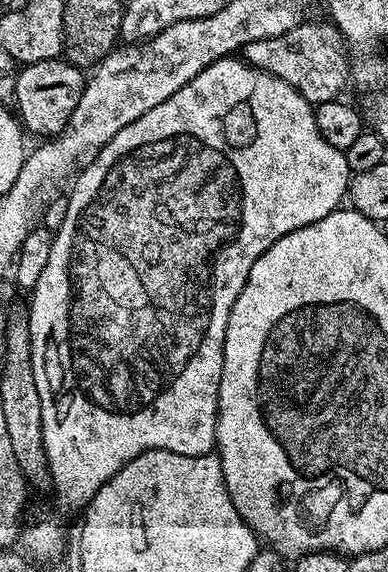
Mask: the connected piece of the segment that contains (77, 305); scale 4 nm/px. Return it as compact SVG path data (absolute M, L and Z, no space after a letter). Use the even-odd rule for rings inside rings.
M233 55L233 56L231 56L231 57L223 57L223 58L222 58L222 59L218 59L218 60L217 60L217 61L215 61L215 62L214 62L214 63L210 63L210 67L206 67L206 68L205 68L205 69L204 69L204 70L203 70L203 71L201 71L201 72L200 72L200 73L199 73L199 74L198 74L198 75L194 75L194 79L190 79L190 83L186 83L186 87L182 87L182 88L181 88L181 89L179 89L179 90L178 90L178 91L174 91L174 95L170 95L170 99L166 99L166 103L158 103L158 107L154 107L154 111L146 111L146 115L142 115L142 119L134 119L134 123L130 123L130 124L129 124L129 125L127 125L127 126L126 126L126 127L122 127L122 131L118 131L118 135L114 135L114 143L116 143L116 145L114 145L114 151L120 151L120 153L122 153L122 151L126 151L126 153L122 153L122 155L120 155L120 157L114 157L114 161L112 161L112 165L110 165L110 167L108 167L108 171L106 171L106 173L104 173L104 177L102 177L102 183L100 183L100 185L98 185L98 189L96 189L96 193L94 193L94 195L92 195L92 199L90 199L90 201L88 201L88 203L86 203L86 205L84 205L84 207L82 207L82 209L80 209L80 213L78 213L78 217L76 217L76 221L72 221L72 213L70 213L70 217L63 217L63 216L61 216L61 217L60 217L60 218L59 218L59 221L58 221L58 228L57 228L57 229L56 229L56 230L55 230L55 233L54 233L54 236L53 236L53 239L52 239L52 246L51 246L51 247L50 247L50 259L49 259L49 260L48 260L48 261L47 261L47 262L46 262L46 271L42 271L42 279L38 279L38 283L37 283L37 284L36 284L36 286L35 286L35 287L33 287L33 289L32 289L32 290L30 290L30 297L32 297L32 306L30 306L30 307L28 307L28 306L27 306L27 309L26 309L26 312L27 312L27 315L28 315L28 326L29 326L29 327L30 327L30 339L31 339L31 340L32 340L32 359L46 359L46 335L48 335L48 337L50 337L50 323L52 323L52 317L54 317L54 275L58 275L58 265L60 265L60 261L62 261L62 245L68 245L68 223L74 223L74 231L72 231L72 235L74 235L74 237L72 237L72 239L78 239L78 241L108 241L108 247L100 247L100 245L88 245L88 251L86 251L86 253L84 253L84 255L82 255L82 247L86 247L86 245L82 245L82 243L76 243L76 255L68 255L68 261L66 261L66 279L68 279L68 307L66 307L66 319L70 319L70 327L66 327L66 335L64 335L64 339L62 339L62 341L60 341L60 343L52 343L52 345L64 345L64 347L66 347L66 353L68 353L68 367L70 367L70 375L72 375L72 377L74 377L74 383L82 383L82 391L80 391L80 393L82 393L82 395L80 395L80 405L50 405L50 403L52 403L52 401L50 401L50 397L52 397L52 395L58 395L58 393L54 393L54 365L52 365L52 369L50 369L50 365L44 365L44 361L32 361L32 366L33 366L33 367L34 367L34 383L38 383L38 395L39 395L39 396L40 396L40 397L41 397L41 399L42 399L42 439L43 439L43 440L44 440L44 450L45 450L45 451L46 451L46 459L47 459L47 460L48 460L48 468L49 468L49 469L51 469L51 471L52 471L52 483L51 483L51 488L52 488L52 489L53 489L53 490L55 490L55 489L56 489L56 497L57 497L57 499L58 499L58 500L60 500L60 501L65 501L65 503L66 503L66 504L68 504L68 505L69 505L69 507L70 507L70 508L72 508L72 509L77 509L77 511L80 511L80 510L83 510L83 509L84 509L84 508L85 508L85 507L87 507L87 506L88 506L88 505L89 505L89 504L90 504L90 503L91 503L91 501L92 501L92 500L93 500L93 499L94 499L94 495L98 495L98 491L99 491L99 490L100 490L100 489L101 489L101 487L103 487L103 485L105 485L105 484L106 484L106 482L108 482L108 480L110 480L110 478L111 478L111 477L113 477L113 476L114 476L114 475L118 475L118 471L122 471L122 467L126 467L126 463L130 463L130 462L131 462L131 461L132 461L132 460L134 460L134 459L135 459L135 458L136 458L136 457L137 457L137 456L138 456L138 455L142 455L142 454L143 454L143 453L145 453L145 451L146 451L146 450L147 450L147 449L165 449L165 450L166 450L166 451L174 451L174 452L175 452L175 453L177 453L177 454L178 454L178 455L190 455L190 456L191 456L191 457L201 457L201 456L202 456L202 455L206 455L206 454L207 454L207 453L212 453L212 452L213 452L213 450L215 450L215 449L216 449L216 416L217 416L217 415L218 415L218 391L219 391L219 390L220 390L220 380L221 380L221 379L222 379L222 371L223 371L223 370L224 370L224 336L225 336L225 335L226 335L226 327L227 327L227 326L228 326L228 320L229 320L229 319L230 319L230 311L231 311L231 310L232 310L232 308L233 308L233 307L234 307L234 303L235 303L235 302L236 302L236 300L237 300L237 299L238 299L238 295L239 295L239 294L240 294L240 292L241 292L241 291L242 291L242 287L243 287L243 286L244 286L244 284L245 284L245 283L246 283L246 279L247 279L247 278L248 278L248 276L249 276L249 275L250 275L250 267L254 267L254 263L255 263L255 262L256 262L256 260L258 260L258 259L259 259L259 258L260 258L260 256L261 256L261 255L263 255L263 253L265 253L265 252L266 252L266 251L267 251L267 249L269 249L269 247L270 247L270 246L271 246L271 245L273 245L273 244L274 244L274 243L278 243L278 239L282 239L282 238L283 238L283 237L285 237L285 236L286 236L286 235L290 235L290 234L291 234L291 233L293 233L293 232L294 232L294 231L298 231L298 230L299 230L299 229L301 229L301 228L302 228L302 227L306 227L306 226L307 226L307 225L313 225L313 224L314 224L314 223L318 223L318 219L326 219L326 215L330 215L330 214L331 214L331 213L333 213L333 211L335 211L335 210L336 210L336 209L338 209L338 208L341 208L341 205L342 205L342 202L343 202L343 201L344 201L344 200L345 200L345 197L346 197L346 194L347 194L347 191L348 191L348 186L349 186L349 184L350 184L350 174L349 174L349 171L348 171L348 164L347 164L347 163L346 163L346 159L345 159L345 158L344 158L344 150L343 150L343 149L335 149L335 148L334 148L334 147L330 147L330 143L326 143L326 139L322 139L322 131L318 131L318 123L317 123L317 122L316 122L316 111L315 111L315 108L314 108L314 107L313 107L313 105L312 105L312 104L310 104L310 102L308 102L308 100L307 100L307 99L305 99L305 97L303 97L303 96L302 96L302 95L301 95L301 93L300 93L300 92L299 92L299 91L297 91L297 89L295 89L295 88L294 88L294 87L290 87L290 83L286 83L286 82L285 82L285 81L283 81L283 80L282 80L282 79L278 79L278 78L277 78L277 77L275 77L275 76L274 76L274 75L270 75L270 74L269 74L269 73L264 73L264 72L263 72L263 71L262 71L262 70L261 70L261 69L255 69L255 68L254 68L254 66L253 66L253 65L249 65L249 64L248 64L248 62L247 62L247 60L244 60L244 59L241 59L241 58L240 58L240 57L239 57L239 56L236 56L236 55ZM132 137L148 137L148 141L142 141L142 143L138 143L138 145L136 145L136 147L132 147L132 149L128 149L128 151L126 151L126 145L132 145L132 143L134 143L134 139L132 139Z

